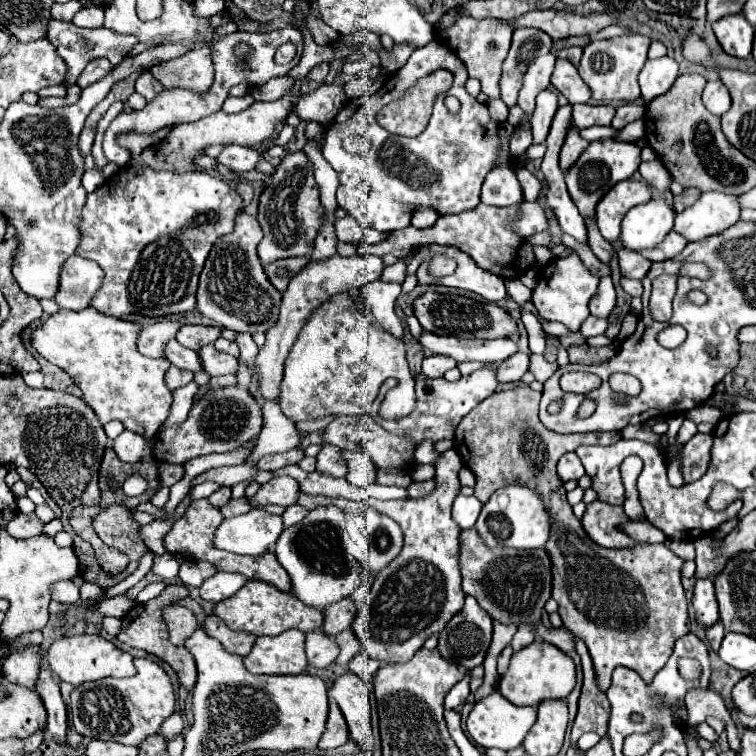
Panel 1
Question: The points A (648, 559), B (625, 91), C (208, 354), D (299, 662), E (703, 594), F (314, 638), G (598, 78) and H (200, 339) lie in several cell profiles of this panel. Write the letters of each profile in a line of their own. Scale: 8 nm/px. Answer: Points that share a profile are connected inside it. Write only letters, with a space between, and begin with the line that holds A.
A
B G
C
D
E
F
H

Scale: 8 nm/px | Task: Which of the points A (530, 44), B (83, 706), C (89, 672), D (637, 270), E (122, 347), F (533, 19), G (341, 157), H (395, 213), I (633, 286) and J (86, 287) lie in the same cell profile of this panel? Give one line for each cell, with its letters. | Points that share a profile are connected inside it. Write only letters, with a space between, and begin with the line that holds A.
A
B
C
D
E
F
G H
I
J

